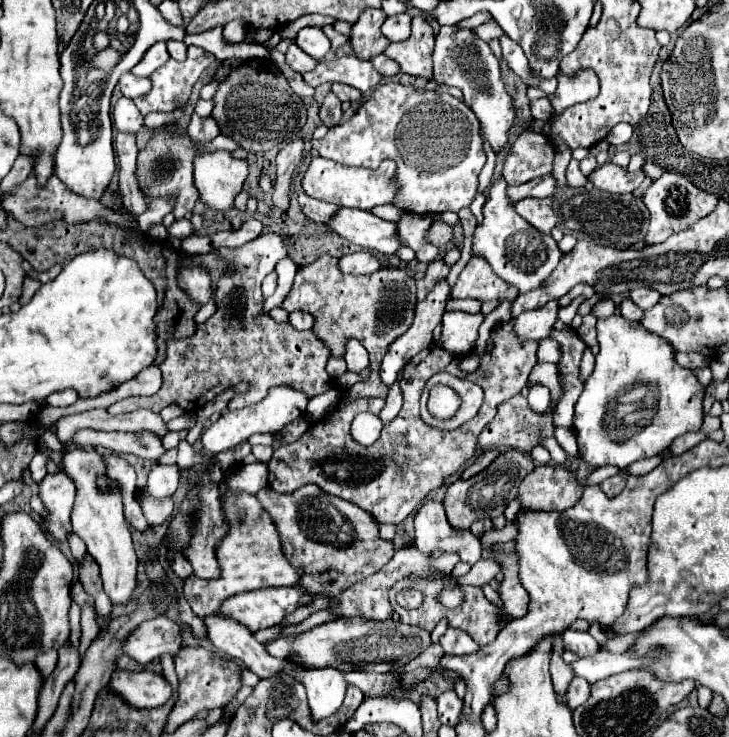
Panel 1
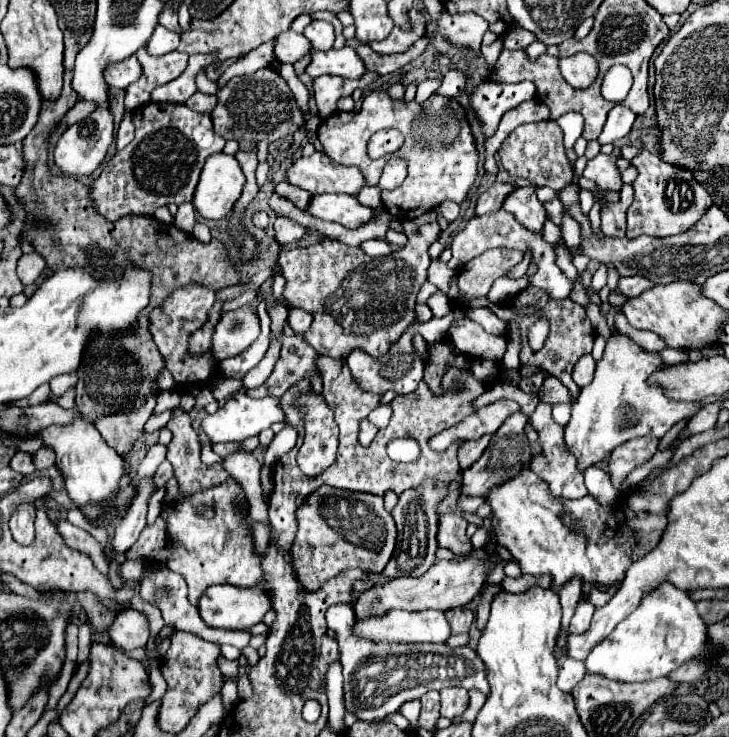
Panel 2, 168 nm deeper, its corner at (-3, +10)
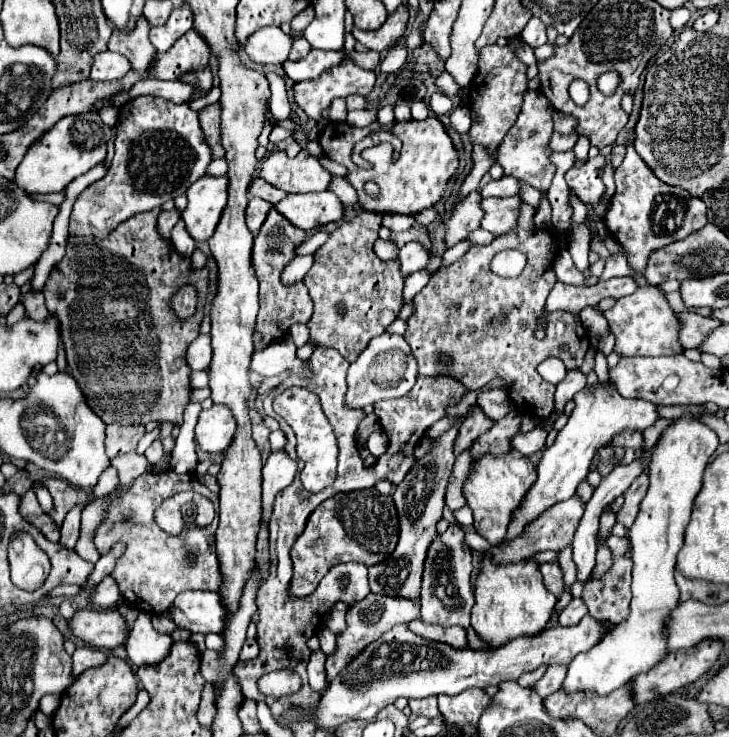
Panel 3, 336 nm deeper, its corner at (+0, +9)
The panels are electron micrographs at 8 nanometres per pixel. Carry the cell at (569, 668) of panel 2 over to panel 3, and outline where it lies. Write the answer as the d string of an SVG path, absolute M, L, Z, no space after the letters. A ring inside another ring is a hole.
M550 665L544 677L534 683L534 689L538 691L538 695L548 697L550 693L562 689L562 681L566 679L566 669L568 669L566 665Z

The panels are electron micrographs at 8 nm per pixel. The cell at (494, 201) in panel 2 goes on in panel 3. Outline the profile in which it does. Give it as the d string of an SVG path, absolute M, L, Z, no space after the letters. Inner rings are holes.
M474 191L456 205L456 211L446 225L446 247L456 245L458 241L466 239L470 231L480 227L480 219L482 219L480 201L482 201L482 195Z

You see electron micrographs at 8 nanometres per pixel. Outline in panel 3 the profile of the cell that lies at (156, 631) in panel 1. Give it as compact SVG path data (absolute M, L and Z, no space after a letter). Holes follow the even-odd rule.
M82 609L70 621L74 635L98 649L116 649L126 643L130 635L130 625L116 609Z

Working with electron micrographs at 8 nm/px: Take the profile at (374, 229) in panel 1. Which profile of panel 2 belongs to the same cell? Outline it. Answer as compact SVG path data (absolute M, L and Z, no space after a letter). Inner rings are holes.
M315 194L307 208L311 216L327 222L337 222L345 228L359 228L361 224L369 222L373 218L373 210L367 206L361 206L355 196L329 196L329 194Z

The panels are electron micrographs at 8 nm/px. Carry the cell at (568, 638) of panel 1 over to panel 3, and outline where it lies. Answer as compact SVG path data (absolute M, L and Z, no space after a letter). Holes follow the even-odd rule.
M572 599L570 605L560 613L560 625L562 627L570 627L570 625L578 625L578 621L588 613L586 605L582 603L582 599Z

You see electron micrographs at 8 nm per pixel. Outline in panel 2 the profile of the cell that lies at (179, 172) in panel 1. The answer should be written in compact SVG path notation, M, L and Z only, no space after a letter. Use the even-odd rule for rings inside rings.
M147 102L133 110L135 138L117 152L89 188L93 208L109 222L127 214L151 216L159 206L193 200L205 158L223 150L225 140L213 132L209 114L193 112L185 104Z

